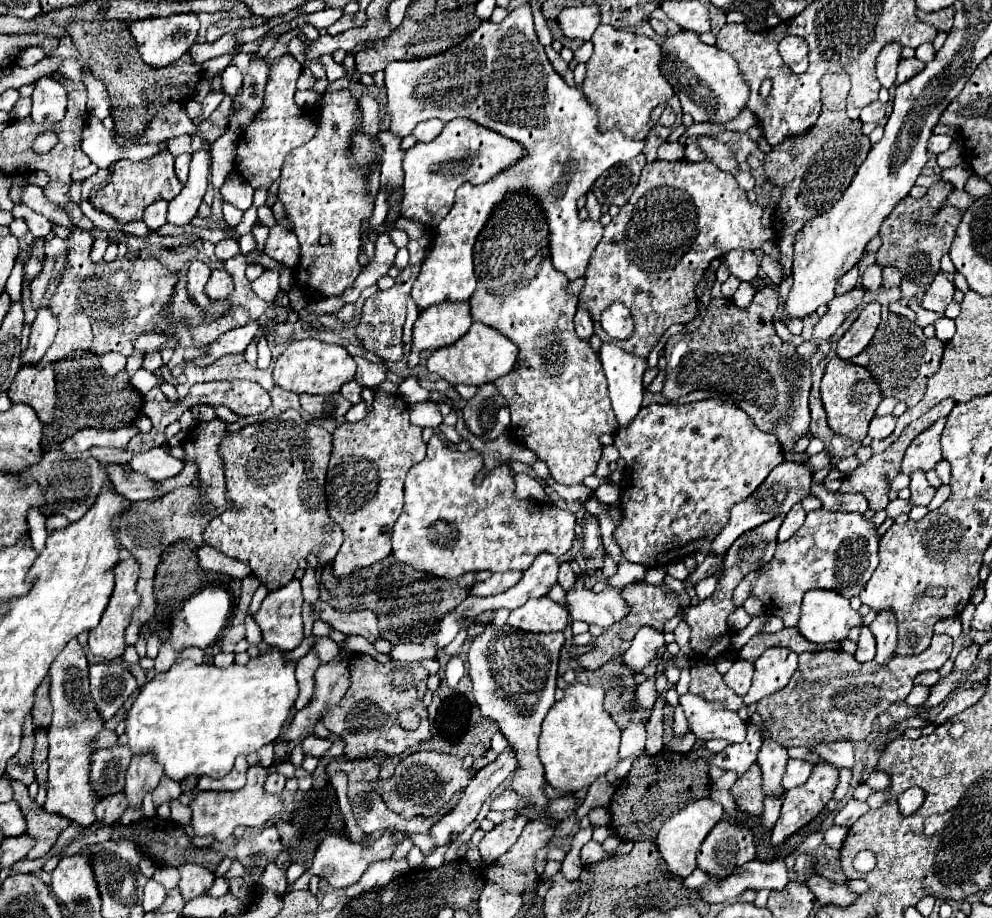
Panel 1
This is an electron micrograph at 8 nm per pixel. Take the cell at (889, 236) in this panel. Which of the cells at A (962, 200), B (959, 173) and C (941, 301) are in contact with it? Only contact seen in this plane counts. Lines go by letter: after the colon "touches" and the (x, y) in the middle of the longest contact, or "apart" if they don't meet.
A: touches (952, 204)
B: touches (948, 181)
C: touches (929, 285)

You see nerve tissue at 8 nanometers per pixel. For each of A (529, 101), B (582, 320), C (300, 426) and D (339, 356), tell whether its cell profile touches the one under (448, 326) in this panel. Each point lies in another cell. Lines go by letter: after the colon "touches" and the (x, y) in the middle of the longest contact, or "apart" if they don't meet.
A: touches (445, 300)
B: apart
C: apart
D: apart

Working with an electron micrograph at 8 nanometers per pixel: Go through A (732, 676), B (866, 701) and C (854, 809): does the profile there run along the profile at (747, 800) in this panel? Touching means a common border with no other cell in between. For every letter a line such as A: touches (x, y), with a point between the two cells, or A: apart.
A: apart
B: apart
C: apart

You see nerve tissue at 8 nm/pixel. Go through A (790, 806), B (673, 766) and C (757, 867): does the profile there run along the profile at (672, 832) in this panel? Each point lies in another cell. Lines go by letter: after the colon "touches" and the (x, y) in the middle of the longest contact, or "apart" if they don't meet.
A: apart
B: touches (678, 812)
C: touches (690, 874)

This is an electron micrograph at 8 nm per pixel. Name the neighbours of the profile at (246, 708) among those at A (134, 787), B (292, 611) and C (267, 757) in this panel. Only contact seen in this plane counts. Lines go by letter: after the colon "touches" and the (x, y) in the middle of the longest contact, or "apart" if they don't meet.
A: touches (155, 758)
B: touches (277, 648)
C: touches (260, 748)

